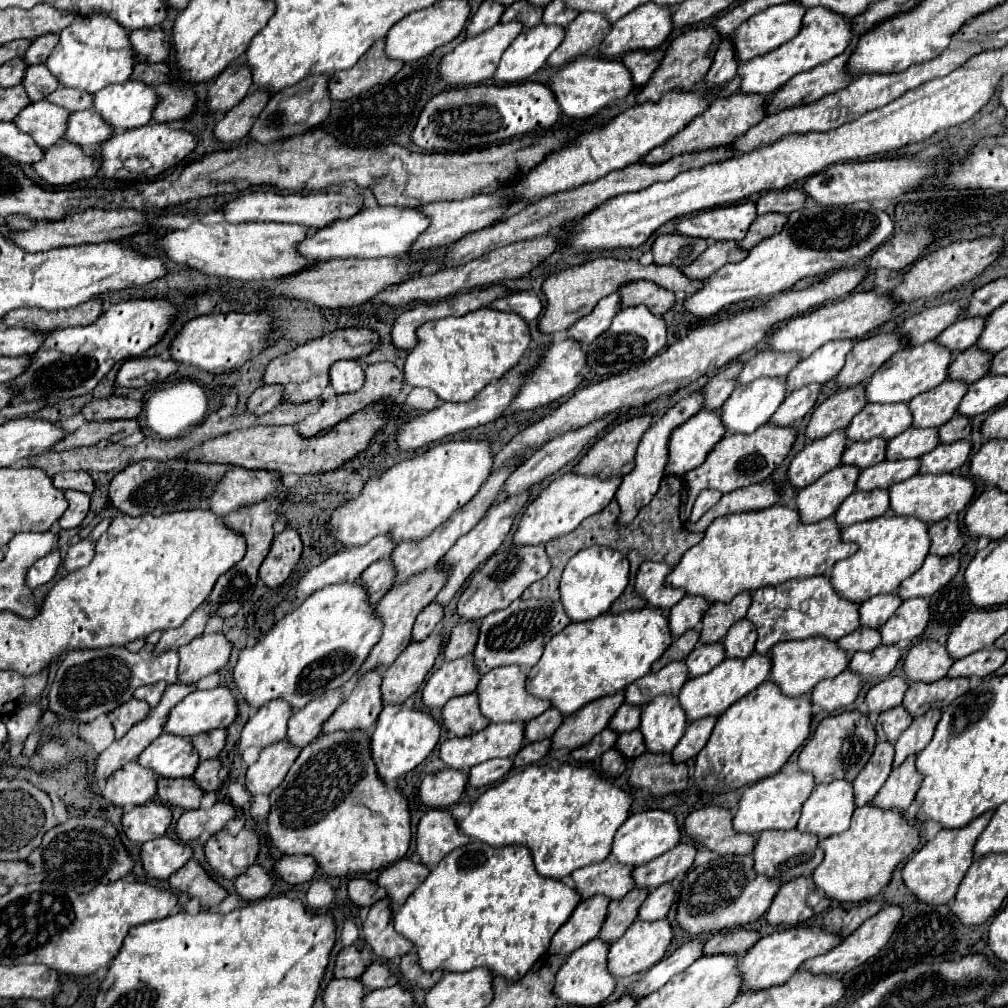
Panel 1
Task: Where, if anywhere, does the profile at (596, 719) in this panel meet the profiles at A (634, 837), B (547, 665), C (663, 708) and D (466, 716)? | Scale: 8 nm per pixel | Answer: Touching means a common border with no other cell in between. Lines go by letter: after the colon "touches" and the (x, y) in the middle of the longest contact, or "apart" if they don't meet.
A: apart
B: touches (592, 701)
C: apart
D: apart

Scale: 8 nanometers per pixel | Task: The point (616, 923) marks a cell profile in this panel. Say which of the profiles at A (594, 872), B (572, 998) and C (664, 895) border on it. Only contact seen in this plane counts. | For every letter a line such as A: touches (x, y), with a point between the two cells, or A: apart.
A: touches (623, 895)
B: touches (604, 940)
C: touches (642, 904)

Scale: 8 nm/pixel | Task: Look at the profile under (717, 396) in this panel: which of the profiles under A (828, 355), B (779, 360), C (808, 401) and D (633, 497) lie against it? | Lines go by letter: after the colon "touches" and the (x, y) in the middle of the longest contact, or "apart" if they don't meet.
A: apart
B: touches (739, 373)
C: apart
D: touches (702, 399)

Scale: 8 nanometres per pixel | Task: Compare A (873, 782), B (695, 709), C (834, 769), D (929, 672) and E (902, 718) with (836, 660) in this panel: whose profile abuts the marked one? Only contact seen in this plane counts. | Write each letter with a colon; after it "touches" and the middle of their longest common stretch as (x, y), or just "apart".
A: apart
B: touches (770, 666)
C: apart
D: apart
E: apart

